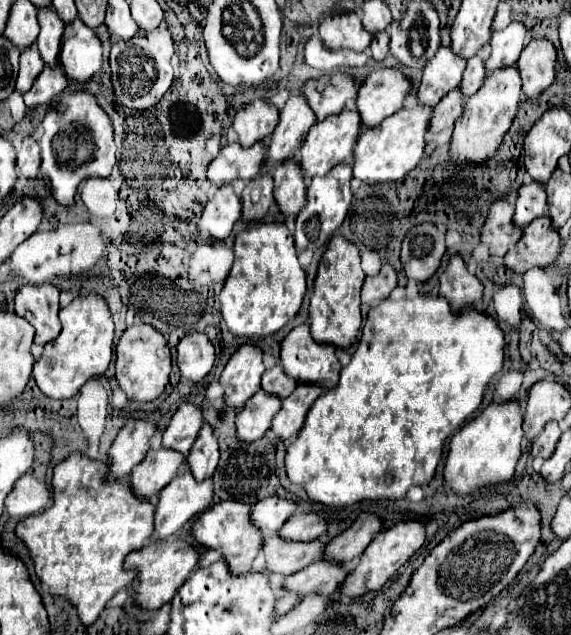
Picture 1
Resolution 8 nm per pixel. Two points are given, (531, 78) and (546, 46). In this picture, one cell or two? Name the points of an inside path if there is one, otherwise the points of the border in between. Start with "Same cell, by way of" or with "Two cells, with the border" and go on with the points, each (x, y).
Same cell, by way of (534, 63)

